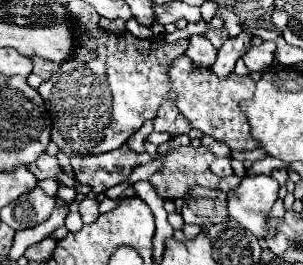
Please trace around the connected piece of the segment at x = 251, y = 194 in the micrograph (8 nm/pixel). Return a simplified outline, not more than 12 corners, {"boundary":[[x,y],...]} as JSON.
{"boundary":[[247,175],[227,193],[227,213],[255,237],[267,235],[267,213],[279,183]]}

